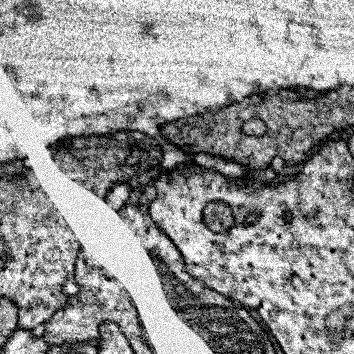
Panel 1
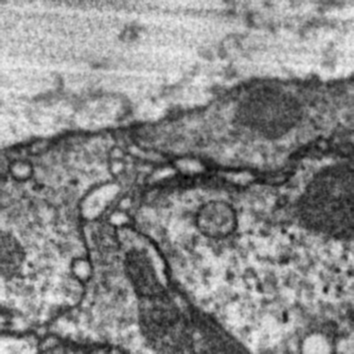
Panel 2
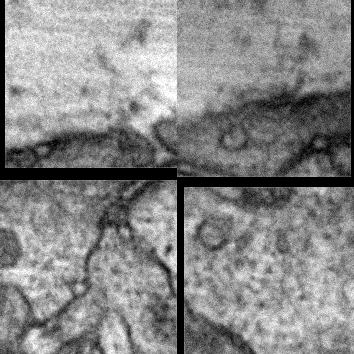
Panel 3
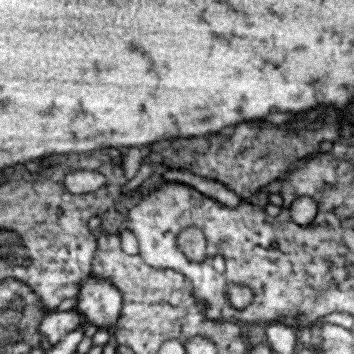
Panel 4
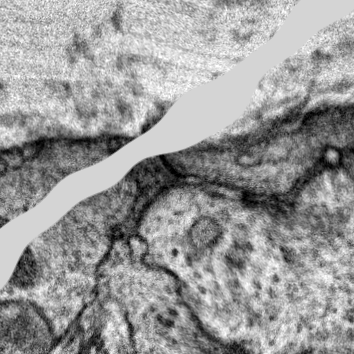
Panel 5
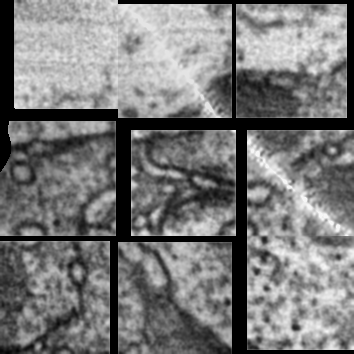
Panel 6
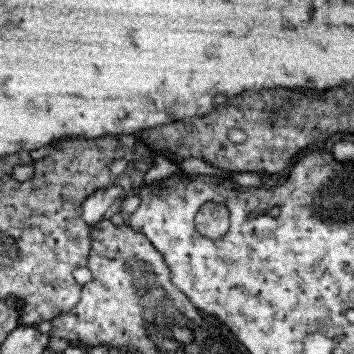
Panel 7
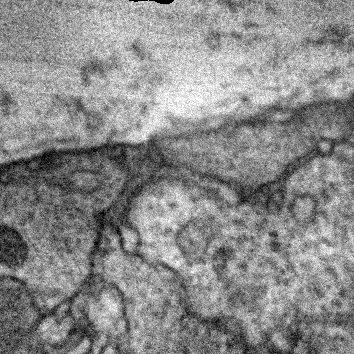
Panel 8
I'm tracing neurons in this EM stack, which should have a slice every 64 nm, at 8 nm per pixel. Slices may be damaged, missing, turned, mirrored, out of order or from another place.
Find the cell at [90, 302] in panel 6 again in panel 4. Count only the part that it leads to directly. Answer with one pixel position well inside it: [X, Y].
[158, 306]

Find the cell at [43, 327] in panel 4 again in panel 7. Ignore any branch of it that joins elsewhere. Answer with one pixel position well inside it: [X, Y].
[25, 343]

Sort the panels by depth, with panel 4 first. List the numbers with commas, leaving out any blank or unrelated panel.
4, 8, 5, 3, 1, 7, 2, 6

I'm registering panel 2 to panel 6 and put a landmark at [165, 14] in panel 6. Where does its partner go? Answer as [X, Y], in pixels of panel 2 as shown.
[177, 16]

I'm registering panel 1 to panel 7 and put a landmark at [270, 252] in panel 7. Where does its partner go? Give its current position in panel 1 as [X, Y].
[284, 243]

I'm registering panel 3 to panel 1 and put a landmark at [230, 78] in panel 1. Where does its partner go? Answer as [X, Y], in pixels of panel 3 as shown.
[209, 88]

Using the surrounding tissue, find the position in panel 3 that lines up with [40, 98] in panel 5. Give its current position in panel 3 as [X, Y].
[56, 102]

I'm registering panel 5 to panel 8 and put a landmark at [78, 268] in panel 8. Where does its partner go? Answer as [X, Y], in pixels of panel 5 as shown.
[87, 280]

